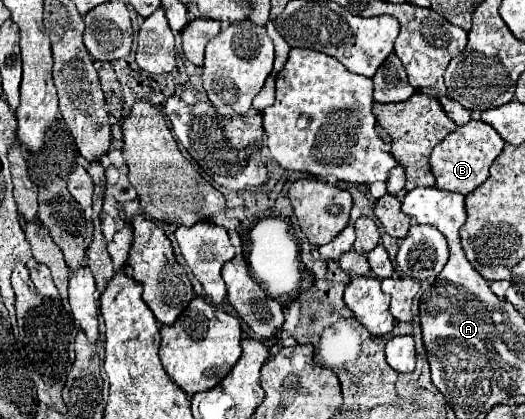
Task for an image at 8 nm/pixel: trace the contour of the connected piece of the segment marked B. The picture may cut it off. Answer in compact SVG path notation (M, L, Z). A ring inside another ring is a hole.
M472 118L466 126L456 128L440 144L434 146L430 154L430 170L436 178L436 188L468 196L480 184L484 184L484 180L488 178L488 170L496 160L496 156L502 152L502 148L504 140L500 138L500 134L496 134L496 130L486 122L482 122L480 118L476 120Z

